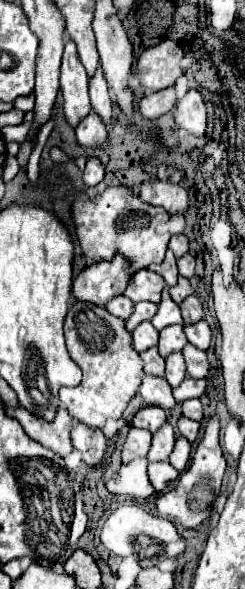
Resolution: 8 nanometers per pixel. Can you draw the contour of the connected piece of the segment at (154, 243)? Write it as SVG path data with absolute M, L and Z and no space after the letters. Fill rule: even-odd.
M110 187L90 201L76 199L72 205L72 213L86 265L100 259L112 259L116 251L122 253L128 261L132 261L134 273L148 267L150 263L164 261L170 241L170 233L166 229L170 215L162 207L150 207L142 203L140 197L134 195L130 189Z

